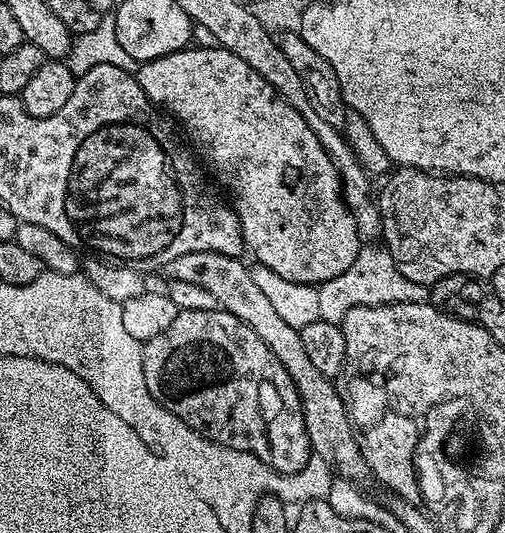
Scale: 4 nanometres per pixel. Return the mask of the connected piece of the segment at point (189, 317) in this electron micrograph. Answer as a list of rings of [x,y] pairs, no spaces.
[[[222,308],[180,310],[177,320],[173,320],[161,336],[153,336],[145,343],[143,367],[149,392],[153,392],[156,400],[173,412],[177,420],[185,420],[202,438],[225,448],[249,452],[279,474],[292,474],[305,468],[313,456],[301,400],[293,380],[289,380],[289,372],[285,372],[285,364],[281,364],[269,350],[269,344],[265,344],[245,320],[229,311]]]

